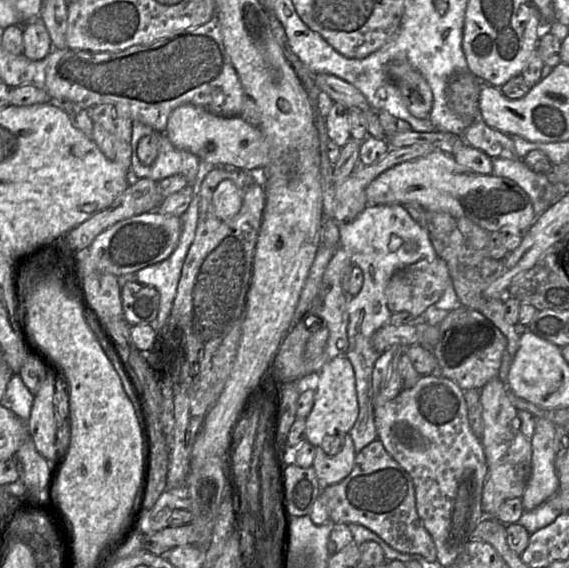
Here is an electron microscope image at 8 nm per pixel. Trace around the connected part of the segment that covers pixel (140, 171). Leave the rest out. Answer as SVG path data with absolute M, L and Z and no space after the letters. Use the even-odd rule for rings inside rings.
M138 121L132 122L131 136L131 178L148 178L159 182L172 175L182 175L188 184L197 185L202 177L202 163L194 154L176 148L166 134L161 136L158 156L153 164L143 165L137 156L137 146L140 139L149 135L153 129Z

